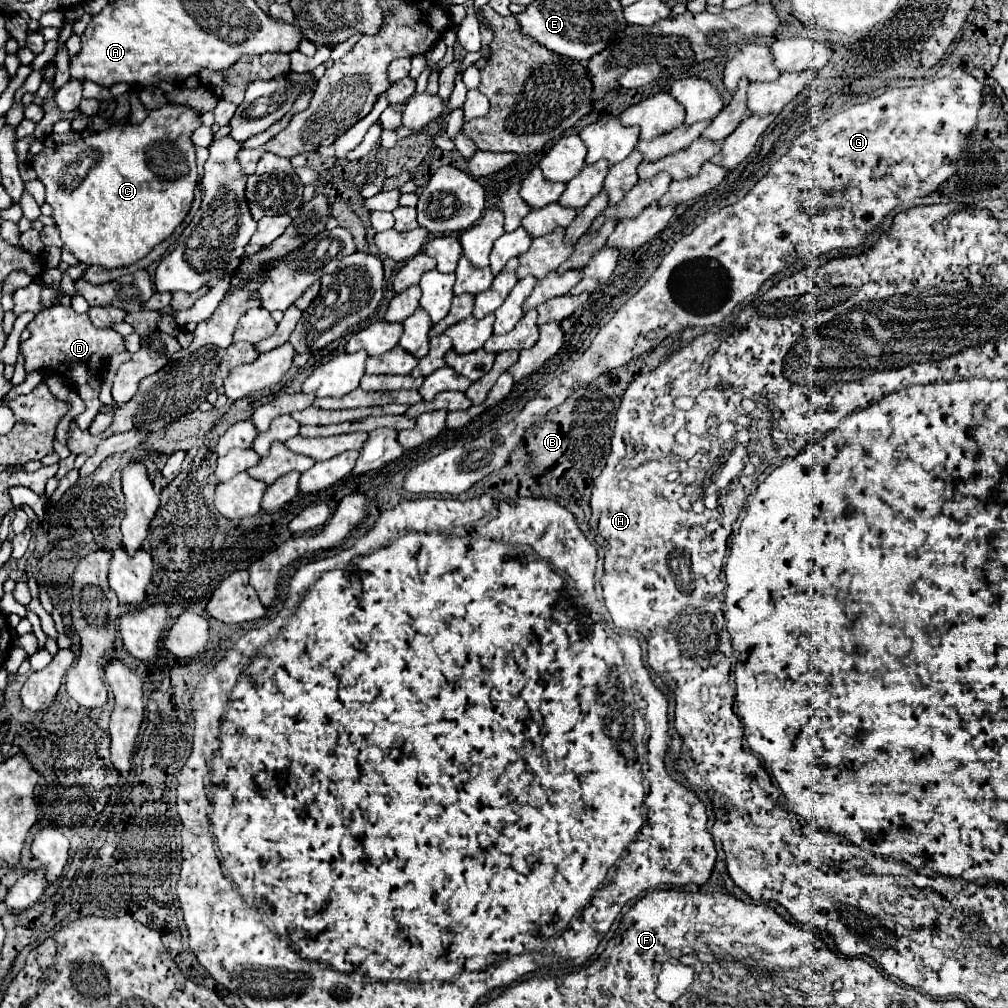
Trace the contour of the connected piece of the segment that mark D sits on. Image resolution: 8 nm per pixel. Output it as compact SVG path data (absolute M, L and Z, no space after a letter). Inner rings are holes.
M54 305L50 309L44 309L42 313L36 315L36 319L28 325L32 337L20 345L20 351L26 357L26 371L34 369L46 369L46 371L60 371L64 379L68 381L70 387L80 395L80 399L86 403L86 411L76 417L76 423L80 429L86 429L96 413L100 411L102 403L98 401L100 393L100 379L98 371L102 363L114 355L114 353L124 353L124 339L112 329L98 329L90 323L90 319L84 315L78 315L72 307L64 305Z

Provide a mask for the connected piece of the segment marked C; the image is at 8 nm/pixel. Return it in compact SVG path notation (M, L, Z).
M166 105L166 107L160 107L160 109L148 109L148 117L142 121L142 123L126 123L124 125L124 119L114 119L110 117L110 129L104 129L104 131L92 131L92 129L84 129L84 131L70 131L70 133L64 133L64 135L58 135L58 133L50 133L46 139L44 139L44 149L32 157L30 165L32 169L36 171L36 179L40 179L46 187L46 203L52 207L52 217L60 229L60 237L62 237L62 243L64 247L74 253L74 257L82 263L88 263L88 265L102 265L106 269L114 269L114 267L126 267L126 265L132 265L136 261L140 261L142 257L146 257L150 253L150 249L158 243L162 243L166 237L170 237L174 233L174 229L184 221L184 217L188 215L190 211L190 205L194 201L194 189L196 189L196 149L194 149L194 143L190 139L190 135L194 133L194 129L198 125L202 125L202 119L200 115L190 109L190 107L182 107L182 105Z

